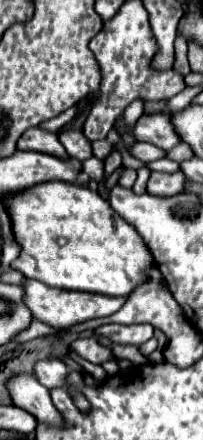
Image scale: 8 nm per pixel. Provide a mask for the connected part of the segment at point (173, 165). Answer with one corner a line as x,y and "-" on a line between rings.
160,159
160,161
154,161
148,165
152,171
164,171
164,173
176,173
180,169
180,165
172,159

